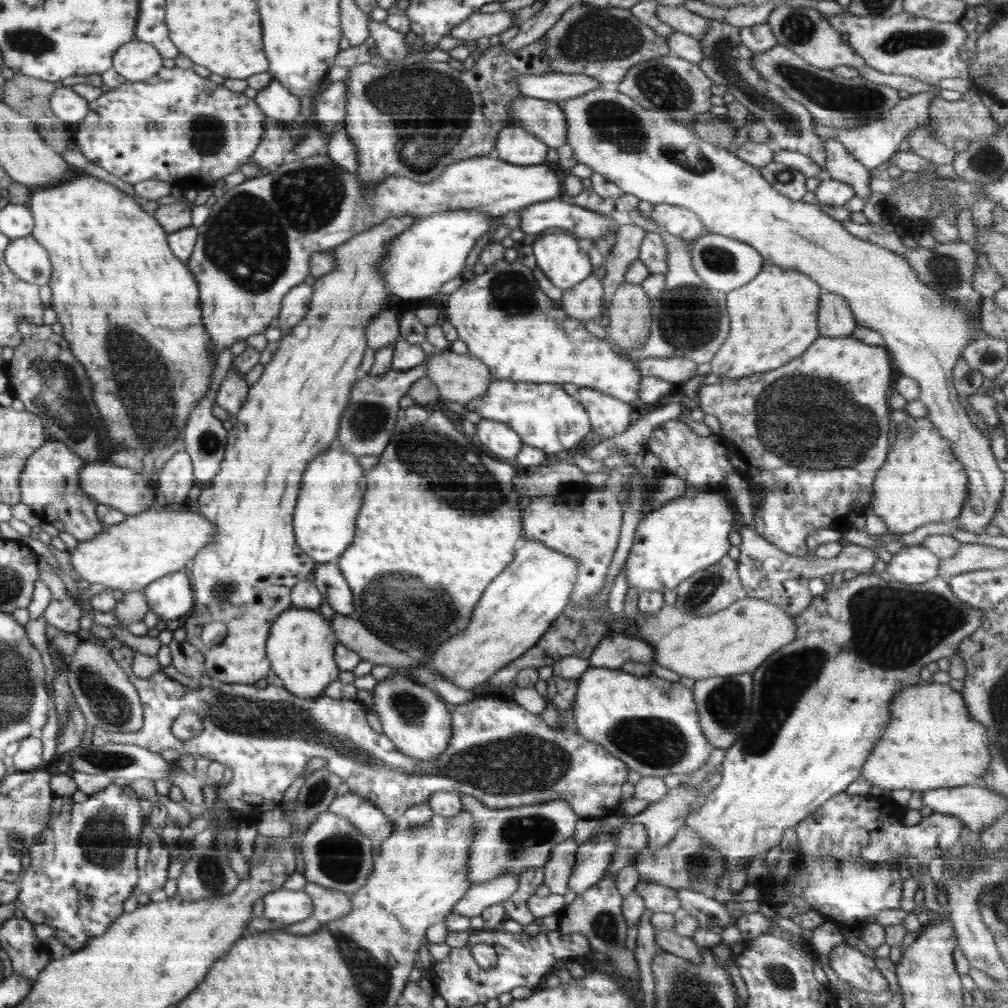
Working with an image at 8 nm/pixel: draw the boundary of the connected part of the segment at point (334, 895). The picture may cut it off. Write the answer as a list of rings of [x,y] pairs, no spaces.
[[[312,882],[304,890],[310,894],[314,906],[314,918],[321,924],[338,920],[352,910],[350,896],[346,893]]]

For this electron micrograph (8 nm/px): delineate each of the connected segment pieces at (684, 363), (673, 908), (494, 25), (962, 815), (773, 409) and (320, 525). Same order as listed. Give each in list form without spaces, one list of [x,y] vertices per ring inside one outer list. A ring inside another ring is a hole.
[[[673,356],[672,358],[644,358],[635,362],[642,376],[656,376],[673,384],[684,384],[696,376],[698,364],[694,360]]]
[[[643,880],[637,883],[635,890],[644,900],[644,906],[653,912],[669,912],[677,917],[682,914],[677,890]]]
[[[499,10],[494,13],[481,13],[480,11],[472,13],[466,20],[457,24],[448,31],[448,36],[456,38],[456,40],[477,40],[482,36],[494,36],[500,34],[512,25],[516,25],[515,12]]]
[[[964,785],[954,788],[940,788],[924,791],[922,797],[922,805],[930,807],[934,813],[942,813],[957,817],[962,824],[968,826],[972,832],[980,834],[980,829],[986,829],[992,822],[1003,816],[1007,810],[1007,802],[1004,796],[992,793],[984,786],[980,785]]]
[[[822,336],[814,340],[814,344],[802,356],[798,356],[796,360],[790,360],[782,368],[744,376],[744,378],[723,378],[720,383],[702,384],[697,390],[698,397],[700,397],[697,407],[701,408],[702,412],[716,417],[720,422],[721,431],[718,433],[718,438],[720,443],[728,450],[732,470],[736,470],[744,480],[747,480],[752,493],[761,493],[764,497],[761,506],[754,508],[753,525],[756,532],[780,551],[788,552],[788,554],[794,556],[807,556],[811,552],[805,541],[811,532],[823,528],[836,529],[841,533],[847,532],[847,530],[853,528],[856,517],[864,514],[874,492],[873,486],[876,473],[888,456],[888,448],[890,448],[888,438],[893,433],[890,428],[892,411],[888,408],[888,396],[886,396],[891,381],[890,359],[891,357],[884,347],[863,344],[860,340],[855,340],[851,336],[840,338]]]
[[[337,444],[326,448],[304,470],[298,502],[293,512],[294,536],[296,536],[295,540],[298,547],[304,550],[305,554],[308,554],[317,563],[327,563],[332,561],[333,558],[340,557],[354,541],[357,527],[356,519],[358,518],[358,512],[367,489],[367,482],[364,478],[365,471],[358,463],[358,457],[350,454],[350,452],[346,452],[346,450],[342,450]]]

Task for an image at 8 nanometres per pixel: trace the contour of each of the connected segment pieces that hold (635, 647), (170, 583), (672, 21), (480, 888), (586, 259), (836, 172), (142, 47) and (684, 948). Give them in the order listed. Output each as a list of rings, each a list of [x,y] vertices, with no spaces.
[[[611,632],[600,641],[594,653],[588,655],[592,667],[619,669],[624,662],[640,662],[650,666],[656,662],[654,648],[646,640],[626,637],[622,633]]]
[[[186,569],[164,575],[143,588],[148,610],[165,621],[183,619],[194,604],[194,591]]]
[[[658,4],[654,15],[660,21],[660,28],[670,25],[674,31],[686,33],[698,40],[702,40],[702,35],[710,25],[707,18],[686,10],[682,5]]]
[[[507,874],[491,882],[470,887],[462,900],[452,908],[452,914],[458,916],[480,916],[489,906],[502,903],[516,892],[519,874]]]
[[[548,232],[529,244],[537,268],[563,292],[576,287],[593,273],[590,256],[580,249],[578,241],[568,232]]]
[[[828,138],[824,142],[824,151],[826,160],[823,168],[828,170],[831,179],[852,186],[856,198],[868,199],[874,194],[870,191],[870,171],[844,148],[842,142]]]
[[[131,40],[115,52],[114,70],[127,81],[146,80],[156,75],[160,67],[163,67],[162,58],[152,44]]]
[[[653,928],[655,942],[665,952],[670,952],[674,956],[684,958],[694,964],[702,964],[702,955],[700,950],[703,946],[698,946],[693,939],[677,934],[665,929]]]

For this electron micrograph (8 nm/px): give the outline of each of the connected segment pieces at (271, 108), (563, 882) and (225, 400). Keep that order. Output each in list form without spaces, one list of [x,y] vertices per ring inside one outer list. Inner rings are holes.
[[[274,78],[266,88],[258,91],[255,101],[267,117],[278,119],[288,130],[294,116],[300,114],[300,99]]]
[[[574,839],[564,840],[557,844],[551,852],[545,866],[544,885],[547,885],[553,894],[564,895],[567,891],[568,878],[576,864],[576,850],[579,846]]]
[[[232,368],[226,372],[216,396],[216,405],[230,414],[231,419],[236,416],[248,397],[248,384],[244,376],[238,376]]]

